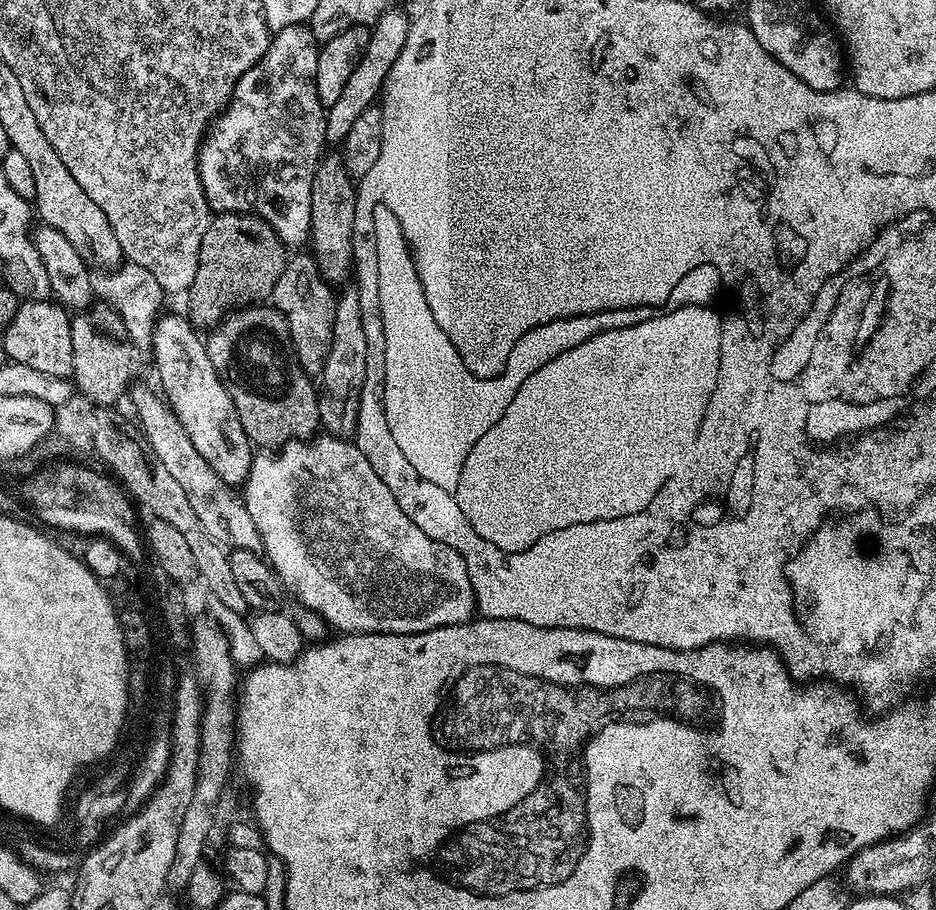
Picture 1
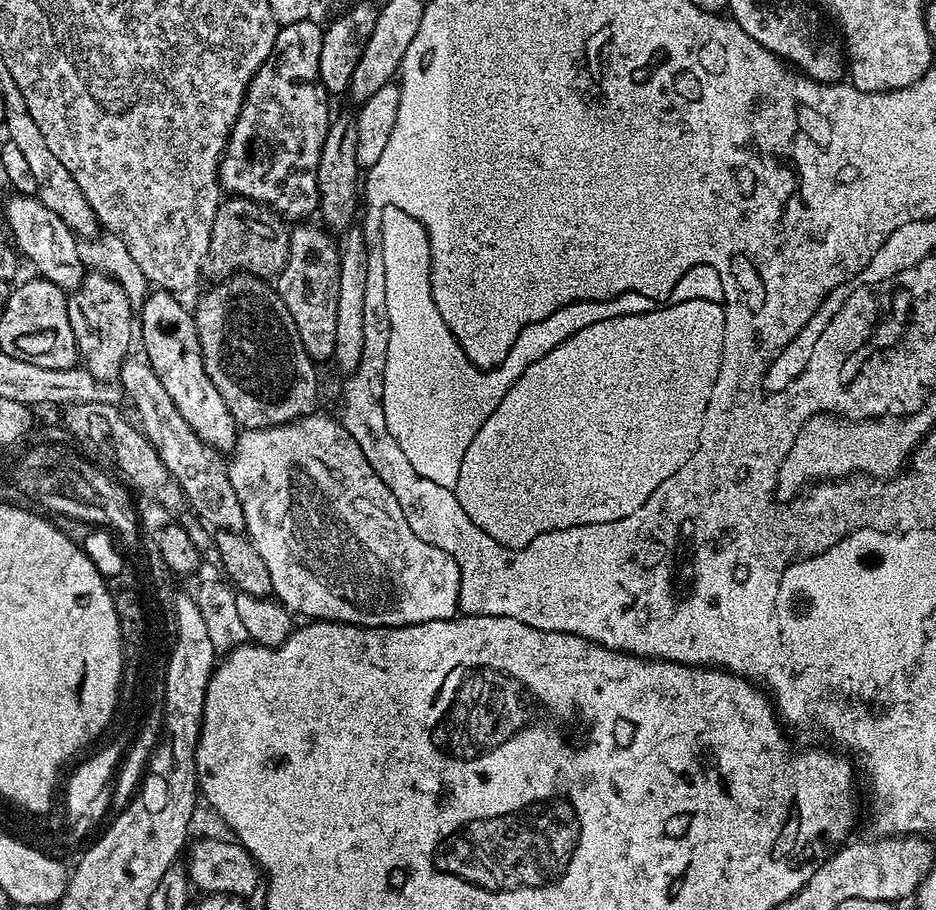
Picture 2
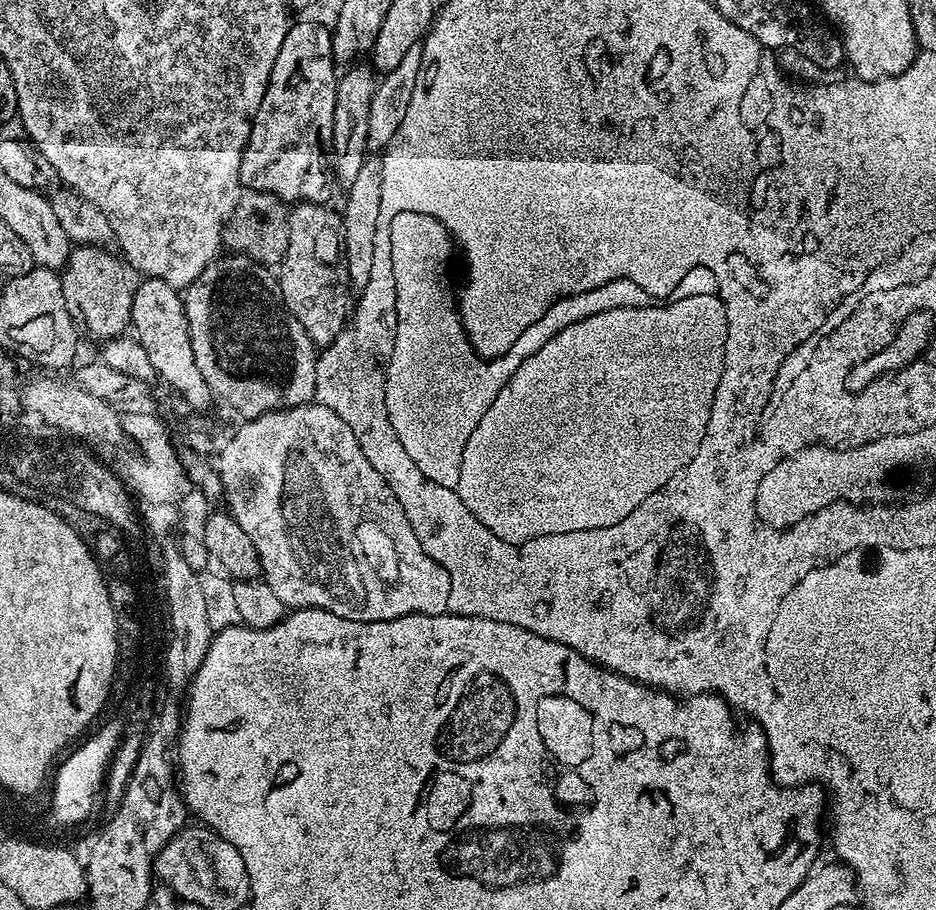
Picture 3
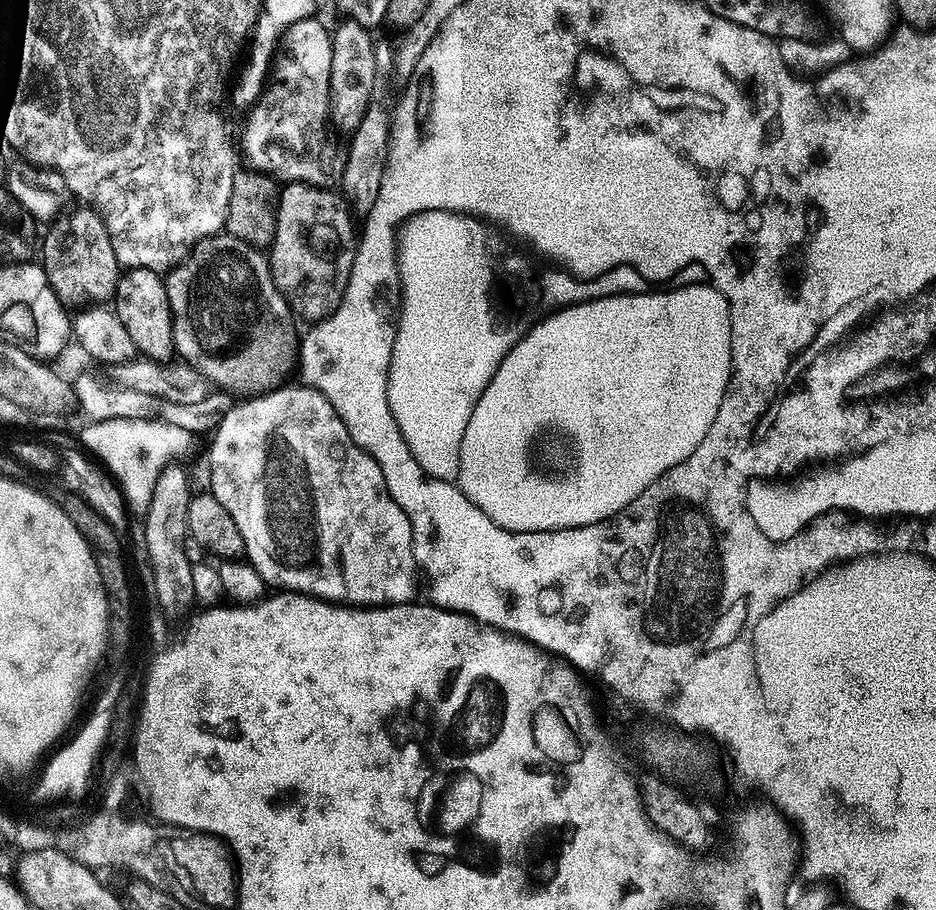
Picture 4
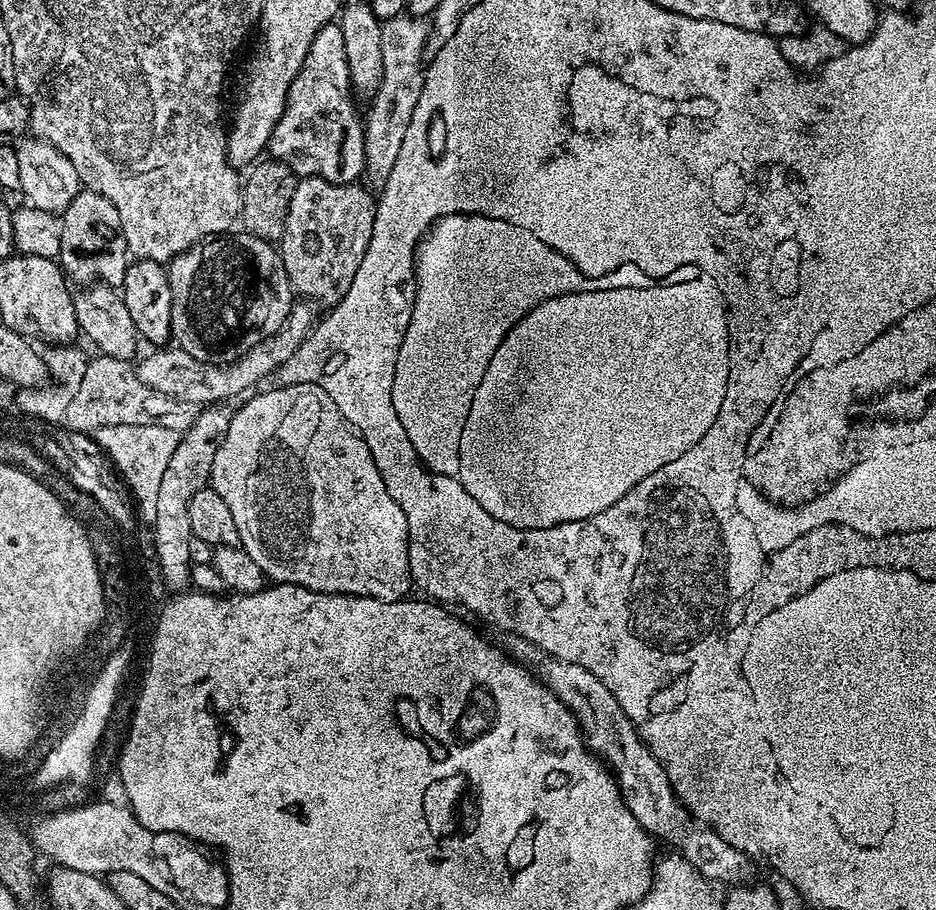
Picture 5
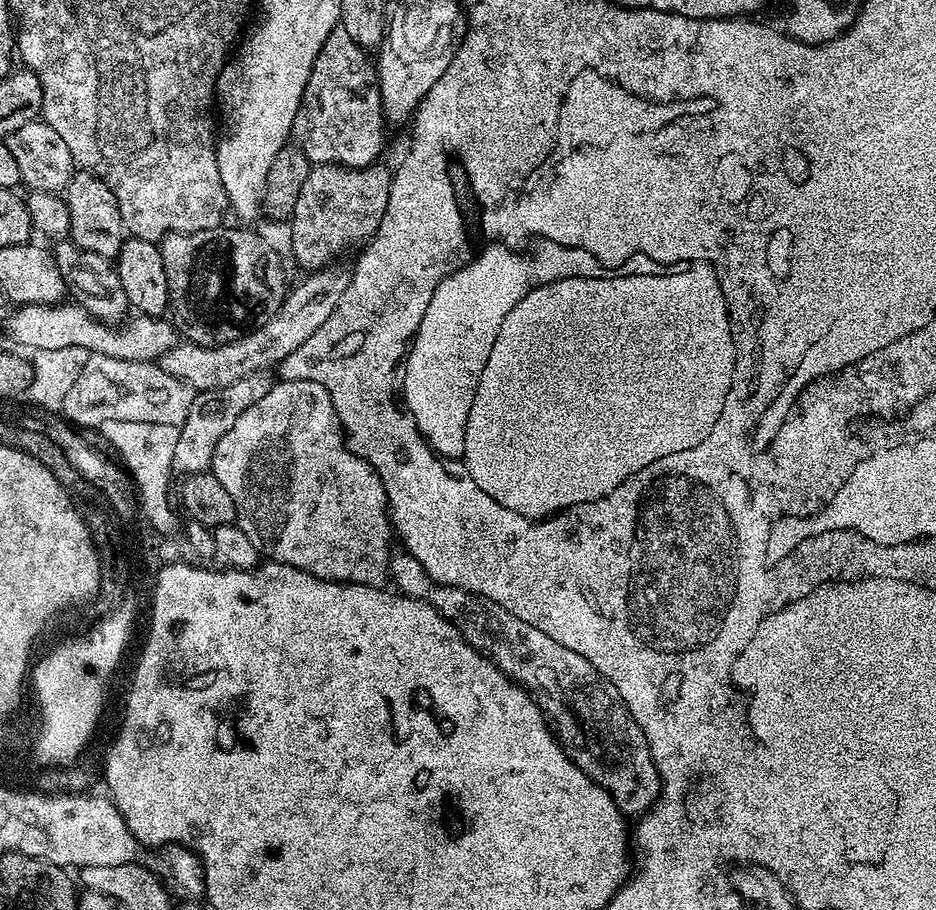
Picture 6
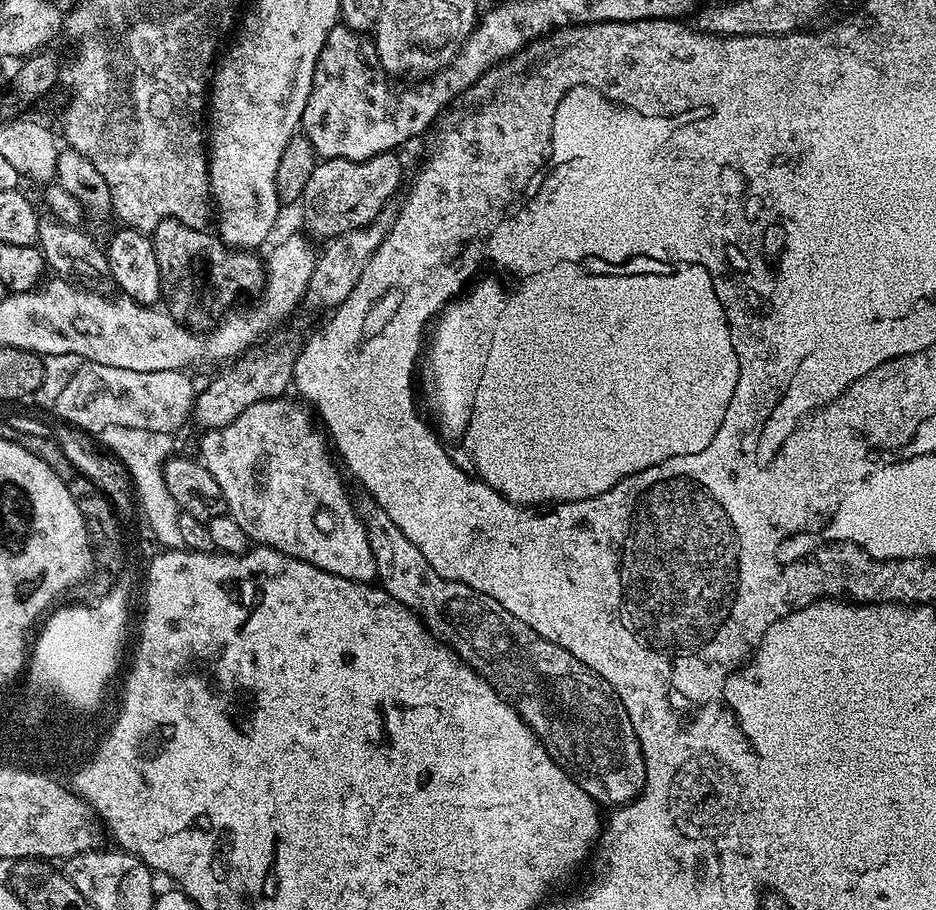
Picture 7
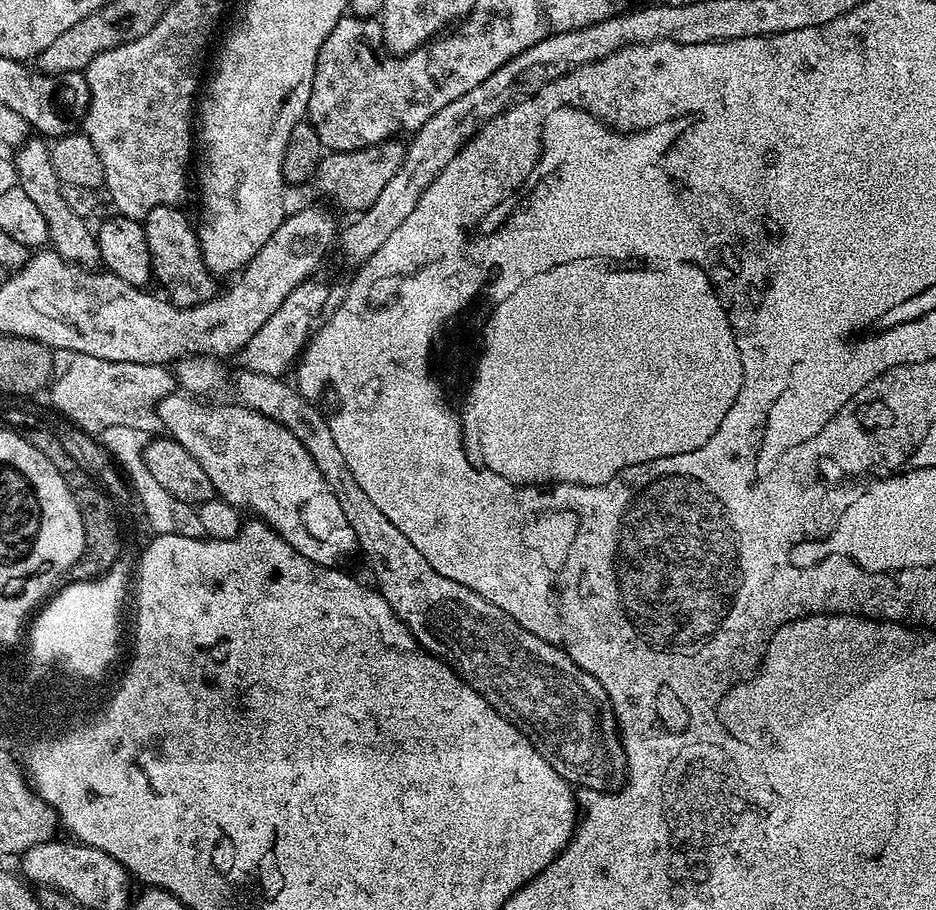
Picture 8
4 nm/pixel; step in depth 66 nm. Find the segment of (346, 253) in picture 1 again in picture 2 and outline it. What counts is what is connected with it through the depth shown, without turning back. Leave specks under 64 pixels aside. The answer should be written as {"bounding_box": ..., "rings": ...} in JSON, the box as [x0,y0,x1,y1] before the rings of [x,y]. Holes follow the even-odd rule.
{"bounding_box":[318,115,362,234],"rings":[[[350,115],[340,116],[331,121],[326,134],[326,142],[322,146],[322,158],[318,158],[318,190],[320,191],[320,207],[318,209],[319,219],[323,227],[331,230],[333,233],[340,234],[353,227],[355,218],[358,216],[358,204],[356,208],[356,187],[362,184],[362,169],[358,164],[358,158],[355,157],[355,151],[358,143],[358,130],[356,129],[355,119]]]}

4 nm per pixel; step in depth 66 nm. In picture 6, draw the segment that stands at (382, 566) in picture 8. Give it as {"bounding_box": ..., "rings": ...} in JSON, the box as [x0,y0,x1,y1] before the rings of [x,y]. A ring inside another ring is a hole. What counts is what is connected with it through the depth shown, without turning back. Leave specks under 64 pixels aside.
{"bounding_box":[390,550,660,818],"rings":[[[400,550],[393,555],[390,565],[390,580],[403,595],[423,598],[427,603],[435,606],[438,614],[442,614],[462,634],[462,638],[471,648],[477,648],[481,654],[488,657],[497,668],[508,675],[509,680],[519,684],[540,707],[540,711],[550,721],[554,735],[560,742],[561,748],[568,753],[568,757],[576,763],[578,770],[582,770],[598,786],[602,786],[612,797],[617,808],[628,818],[639,818],[645,812],[651,812],[660,797],[660,780],[648,780],[648,776],[660,776],[658,770],[652,772],[654,758],[650,754],[650,746],[646,742],[644,733],[638,726],[636,718],[622,702],[618,690],[590,666],[582,654],[574,654],[574,650],[566,650],[560,642],[554,642],[548,634],[542,634],[533,626],[532,622],[522,622],[514,618],[506,610],[473,592],[466,592],[461,588],[451,588],[445,584],[434,584],[426,574],[424,567],[406,550]]]}

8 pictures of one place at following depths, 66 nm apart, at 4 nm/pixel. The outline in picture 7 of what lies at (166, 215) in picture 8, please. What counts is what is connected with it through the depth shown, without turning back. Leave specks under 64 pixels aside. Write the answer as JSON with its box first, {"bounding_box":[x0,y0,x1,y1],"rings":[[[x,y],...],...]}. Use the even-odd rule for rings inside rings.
{"bounding_box":[150,220,266,330],"rings":[[[163,220],[158,222],[156,229],[150,233],[152,245],[154,246],[154,258],[158,258],[158,274],[160,275],[160,295],[169,300],[172,305],[167,305],[166,311],[172,315],[178,323],[187,326],[189,329],[198,330],[198,316],[196,310],[188,310],[188,302],[194,298],[192,296],[192,278],[190,278],[190,262],[192,258],[206,246],[206,250],[214,250],[214,266],[216,266],[216,276],[222,280],[218,286],[222,292],[228,292],[228,298],[234,298],[234,294],[242,298],[249,294],[256,294],[263,289],[264,273],[266,264],[263,259],[256,257],[257,253],[252,250],[244,250],[244,278],[240,278],[240,251],[241,249],[228,246],[228,266],[224,268],[224,249],[227,245],[218,246],[219,235],[208,233],[208,230],[191,228],[177,220]],[[238,270],[238,278],[236,278]],[[234,276],[234,278],[232,278]]]}

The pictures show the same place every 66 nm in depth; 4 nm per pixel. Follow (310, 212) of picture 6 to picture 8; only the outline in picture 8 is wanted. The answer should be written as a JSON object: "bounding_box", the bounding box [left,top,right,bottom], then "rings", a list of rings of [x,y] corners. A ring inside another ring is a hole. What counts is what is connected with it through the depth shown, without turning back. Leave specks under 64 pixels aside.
{"bounding_box":[314,138,405,214],"rings":[[[389,138],[383,144],[375,144],[362,150],[328,152],[324,155],[322,162],[318,166],[314,177],[314,184],[317,184],[342,211],[352,212],[351,214],[364,212],[370,206],[374,206],[374,200],[378,198],[378,194],[382,194],[382,190],[386,187],[386,182],[390,182],[390,178],[394,178],[394,174],[398,174],[398,166],[402,166],[405,145],[403,143],[399,144],[398,141],[399,139]]]}

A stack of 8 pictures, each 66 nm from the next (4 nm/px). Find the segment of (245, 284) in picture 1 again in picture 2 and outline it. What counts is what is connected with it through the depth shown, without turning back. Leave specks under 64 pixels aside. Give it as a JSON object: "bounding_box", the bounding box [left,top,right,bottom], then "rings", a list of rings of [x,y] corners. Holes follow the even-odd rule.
{"bounding_box":[210,198,290,278],"rings":[[[243,198],[225,199],[214,218],[214,230],[210,234],[210,268],[224,272],[220,274],[241,272],[261,278],[275,278],[286,266],[289,235],[290,228],[284,217],[267,204]]]}

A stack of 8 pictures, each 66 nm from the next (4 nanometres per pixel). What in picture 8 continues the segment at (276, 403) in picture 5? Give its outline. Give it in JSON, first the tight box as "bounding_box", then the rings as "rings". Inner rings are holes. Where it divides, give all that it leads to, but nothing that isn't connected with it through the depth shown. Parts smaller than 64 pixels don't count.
{"bounding_box":[160,394,357,566],"rings":[[[173,394],[160,403],[160,422],[171,439],[177,440],[206,470],[210,482],[214,486],[216,496],[235,508],[252,511],[253,517],[259,518],[279,534],[298,554],[310,558],[310,562],[318,562],[329,566],[339,565],[339,560],[347,558],[351,552],[357,551],[354,530],[350,530],[350,522],[338,507],[338,498],[326,486],[326,478],[318,474],[318,466],[314,466],[314,458],[302,446],[286,426],[270,418],[258,414],[253,408],[246,408],[239,403],[203,404],[203,399],[192,394]]]}

